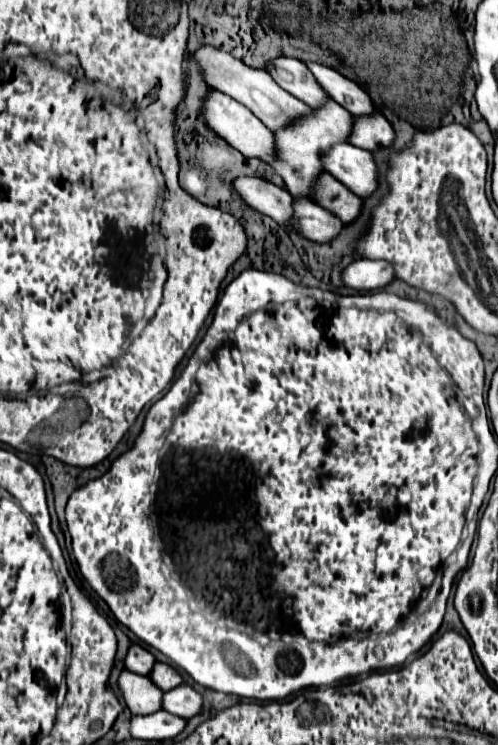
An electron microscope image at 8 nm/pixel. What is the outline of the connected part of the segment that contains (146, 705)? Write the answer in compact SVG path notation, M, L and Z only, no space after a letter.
M121 671L117 685L125 699L125 705L133 715L149 715L161 709L163 691L155 687L149 677L135 675L131 671Z

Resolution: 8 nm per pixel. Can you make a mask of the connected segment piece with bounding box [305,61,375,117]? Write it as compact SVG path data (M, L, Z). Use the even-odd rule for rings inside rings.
M305 63L311 73L315 75L317 83L327 91L327 95L337 101L339 105L343 105L351 115L369 115L371 111L375 111L369 95L351 79L343 77L341 73L337 73L335 69L329 69L325 65L319 63Z

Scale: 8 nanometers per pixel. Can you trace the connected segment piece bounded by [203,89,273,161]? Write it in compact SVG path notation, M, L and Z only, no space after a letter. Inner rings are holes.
M215 89L209 91L207 97L203 97L203 119L207 121L207 125L211 125L211 129L215 133L219 133L219 137L223 137L231 147L235 147L245 157L257 157L263 161L271 159L271 155L273 155L271 131L247 107L243 107L241 103L237 103L229 95L215 91Z

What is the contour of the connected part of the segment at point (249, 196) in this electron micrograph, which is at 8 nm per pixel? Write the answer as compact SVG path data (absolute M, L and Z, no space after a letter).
M235 177L233 189L243 195L243 201L253 207L255 211L275 219L281 227L289 229L287 223L291 221L291 195L287 189L273 185L263 177Z

